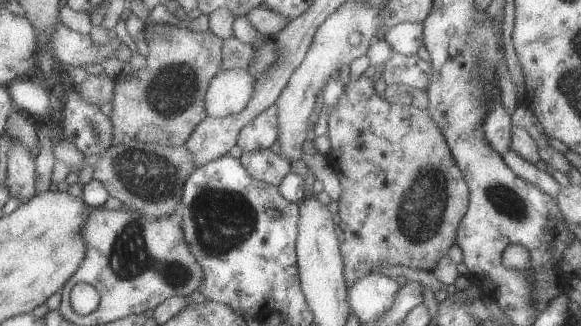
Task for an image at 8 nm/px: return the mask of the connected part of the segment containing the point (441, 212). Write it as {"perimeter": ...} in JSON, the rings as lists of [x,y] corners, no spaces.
{"perimeter":[[[360,76],[358,80],[350,81],[344,87],[345,92],[341,94],[338,104],[329,112],[327,136],[330,139],[330,152],[325,156],[337,176],[341,185],[341,196],[338,200],[340,207],[340,224],[336,226],[339,248],[342,254],[345,280],[347,286],[352,287],[355,282],[371,273],[373,267],[377,270],[383,265],[399,265],[415,270],[434,271],[438,265],[447,261],[450,248],[456,243],[457,229],[460,227],[462,218],[466,215],[469,206],[469,189],[464,181],[460,168],[456,165],[450,148],[442,132],[435,126],[426,109],[410,107],[401,103],[387,102],[383,96],[376,94],[373,80]]]}

